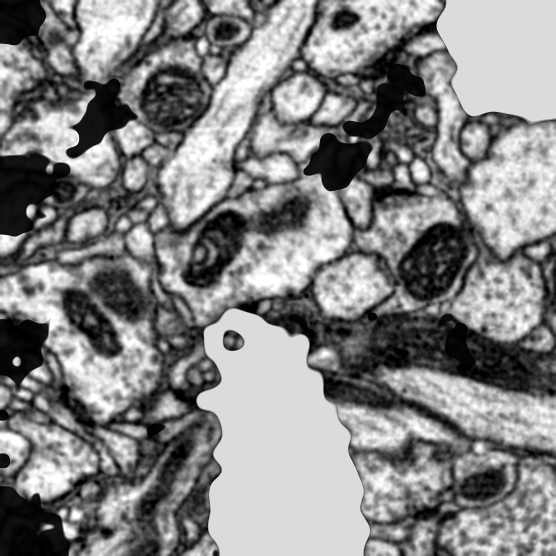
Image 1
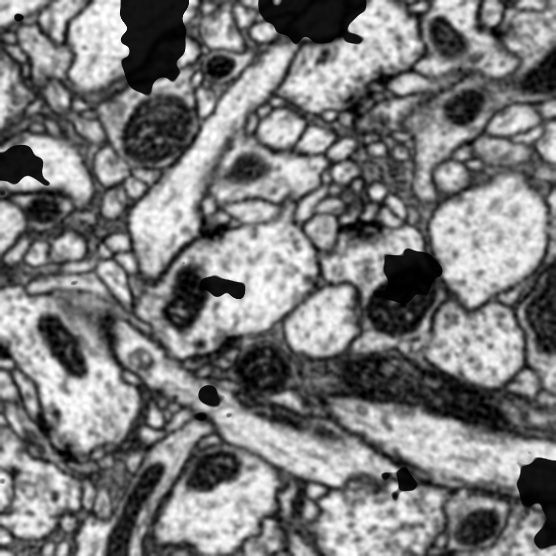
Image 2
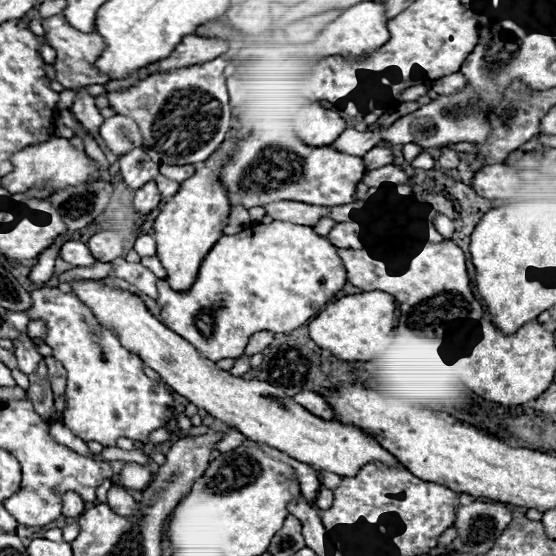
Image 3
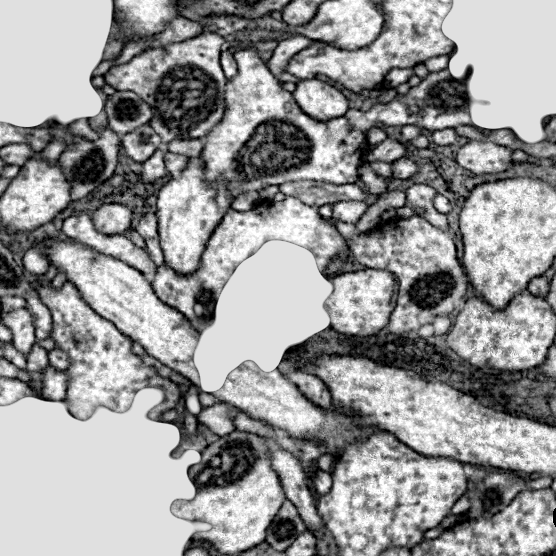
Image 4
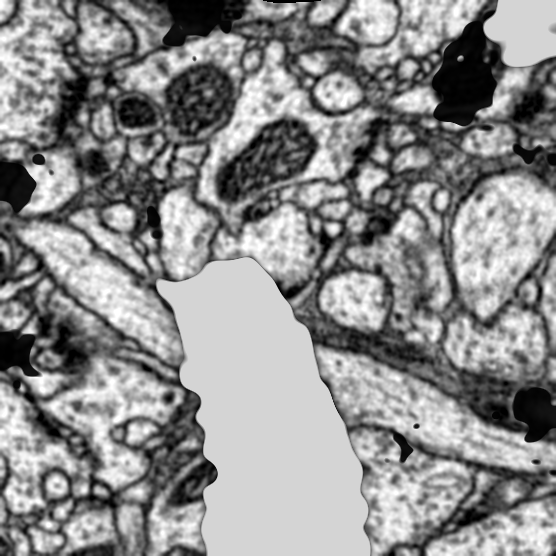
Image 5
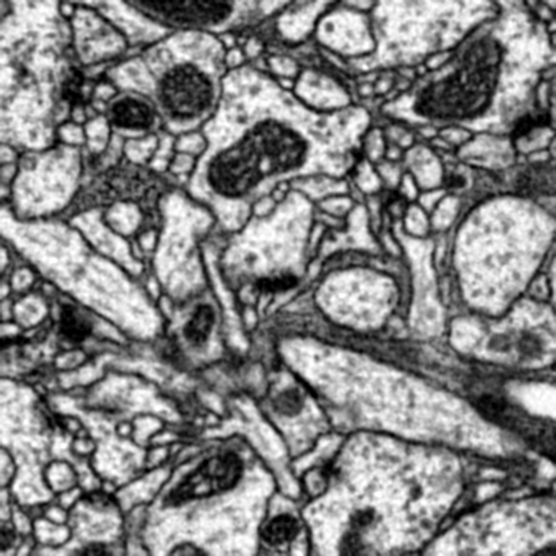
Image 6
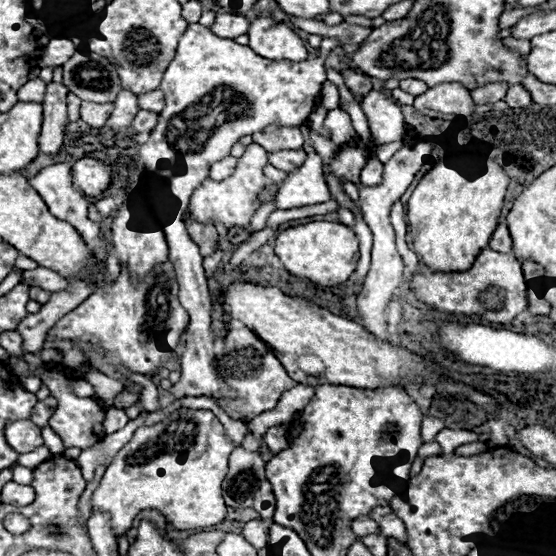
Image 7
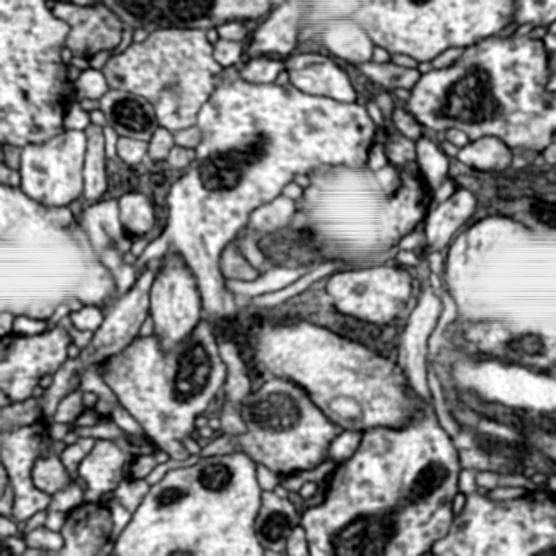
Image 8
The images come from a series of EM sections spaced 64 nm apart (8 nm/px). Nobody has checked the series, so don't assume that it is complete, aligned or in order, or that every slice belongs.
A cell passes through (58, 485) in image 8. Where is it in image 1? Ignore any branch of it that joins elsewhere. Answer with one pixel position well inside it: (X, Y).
(91, 491)

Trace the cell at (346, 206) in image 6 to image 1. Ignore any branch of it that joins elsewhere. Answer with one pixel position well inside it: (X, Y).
(356, 195)

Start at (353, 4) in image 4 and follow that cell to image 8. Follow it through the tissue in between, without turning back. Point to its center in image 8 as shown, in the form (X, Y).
(344, 38)

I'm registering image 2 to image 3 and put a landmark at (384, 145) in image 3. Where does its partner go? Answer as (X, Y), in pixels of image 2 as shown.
(345, 138)

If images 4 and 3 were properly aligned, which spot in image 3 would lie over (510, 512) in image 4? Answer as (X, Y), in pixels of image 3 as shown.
(503, 542)

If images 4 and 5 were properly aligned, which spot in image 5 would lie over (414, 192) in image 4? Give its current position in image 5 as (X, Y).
(411, 185)

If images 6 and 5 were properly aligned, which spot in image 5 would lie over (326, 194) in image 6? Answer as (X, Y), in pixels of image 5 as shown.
(320, 197)

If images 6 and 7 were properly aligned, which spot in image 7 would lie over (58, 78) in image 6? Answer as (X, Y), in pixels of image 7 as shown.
(13, 40)

